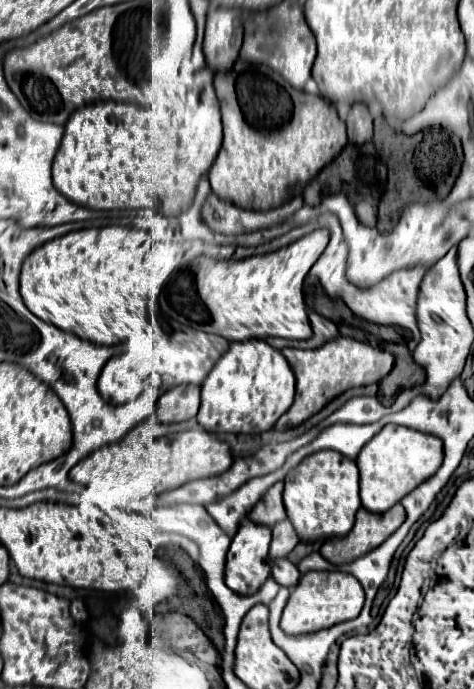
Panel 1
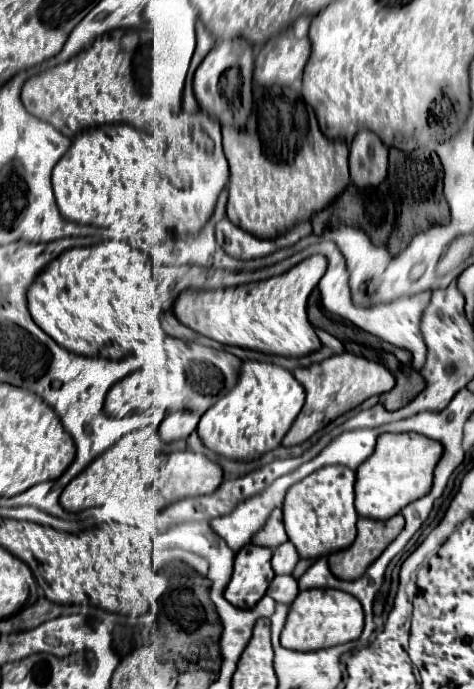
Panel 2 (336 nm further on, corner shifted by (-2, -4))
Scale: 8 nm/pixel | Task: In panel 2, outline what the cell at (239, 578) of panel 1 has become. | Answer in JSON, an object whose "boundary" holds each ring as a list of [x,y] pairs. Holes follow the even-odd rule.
{"boundary":[[[245,544],[235,556],[235,568],[225,588],[225,598],[237,608],[253,608],[265,596],[273,576],[271,550]]]}

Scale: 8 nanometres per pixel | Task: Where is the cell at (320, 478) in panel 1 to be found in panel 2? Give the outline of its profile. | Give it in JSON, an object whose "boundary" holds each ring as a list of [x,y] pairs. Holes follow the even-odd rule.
{"boundary":[[[325,466],[287,490],[283,502],[283,524],[289,540],[299,550],[301,558],[317,558],[351,546],[357,534],[353,486],[355,486],[353,470],[343,466]]]}

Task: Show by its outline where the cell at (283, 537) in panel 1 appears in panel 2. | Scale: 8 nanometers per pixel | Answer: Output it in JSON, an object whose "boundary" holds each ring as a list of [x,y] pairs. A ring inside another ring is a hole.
{"boundary":[[[285,542],[273,550],[271,566],[273,566],[275,574],[291,574],[297,560],[299,560],[299,554],[297,554],[295,546],[291,542]]]}

